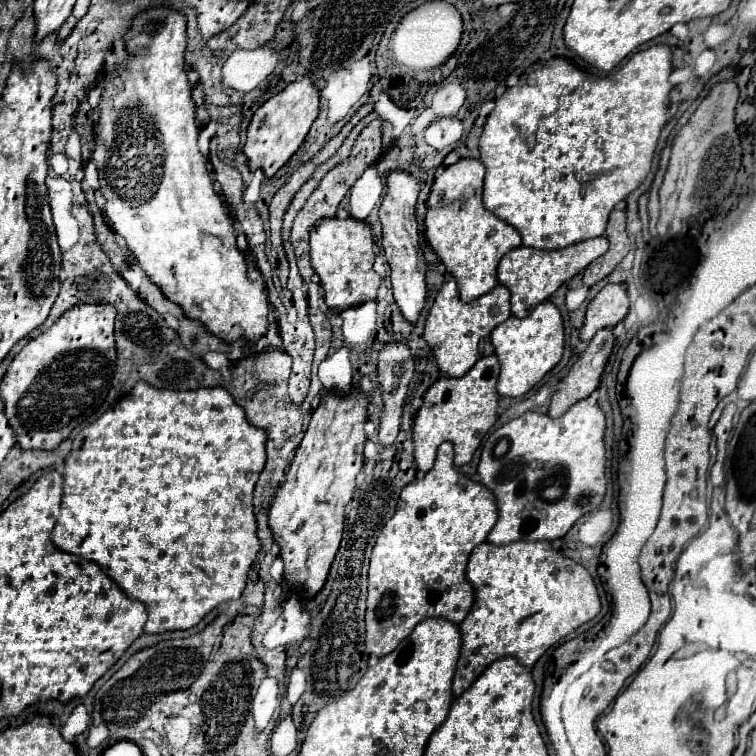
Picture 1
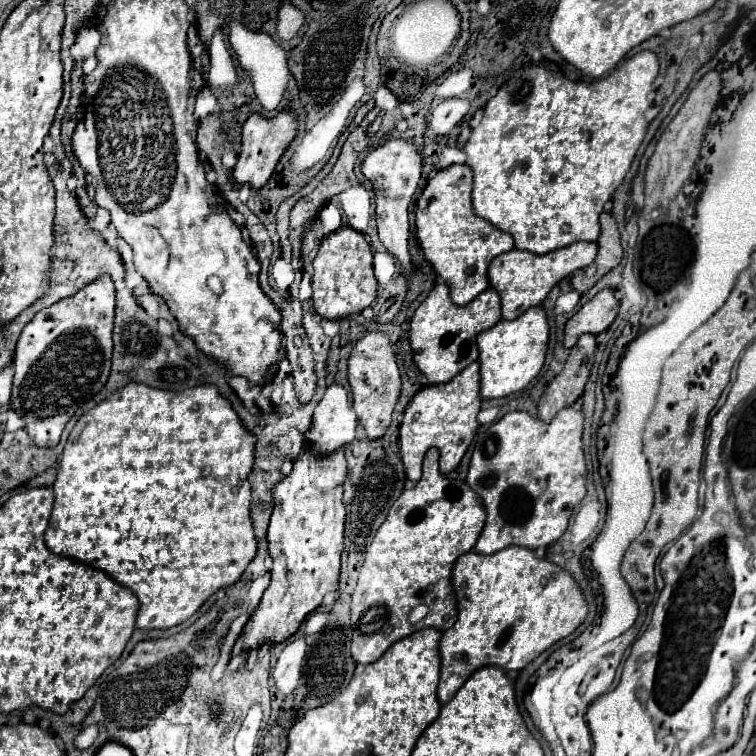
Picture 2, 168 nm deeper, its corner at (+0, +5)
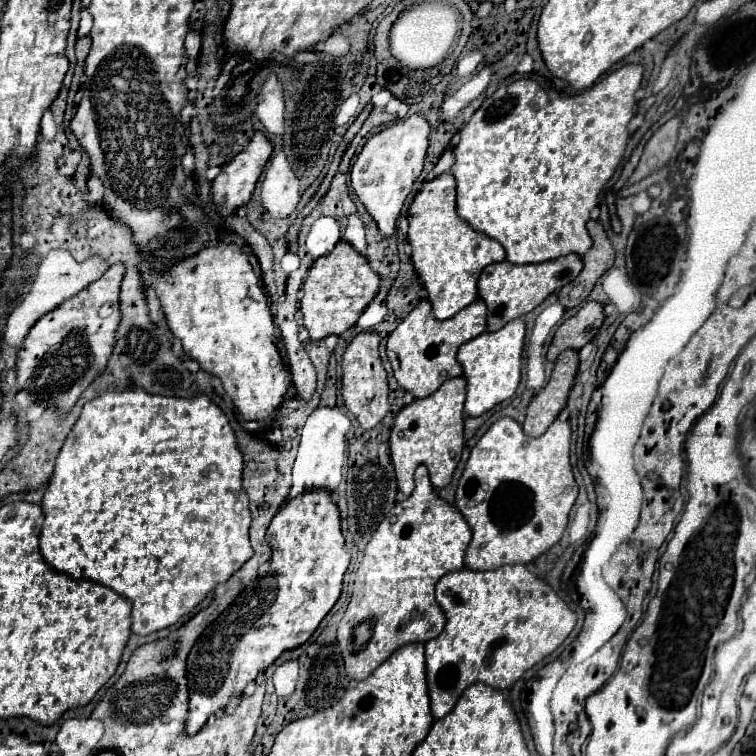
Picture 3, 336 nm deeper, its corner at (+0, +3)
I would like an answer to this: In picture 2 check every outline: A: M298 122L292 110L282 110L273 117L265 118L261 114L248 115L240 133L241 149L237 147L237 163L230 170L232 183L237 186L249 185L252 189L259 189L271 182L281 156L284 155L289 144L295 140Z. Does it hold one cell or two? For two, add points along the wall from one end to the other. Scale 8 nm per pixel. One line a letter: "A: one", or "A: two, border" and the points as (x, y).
A: one

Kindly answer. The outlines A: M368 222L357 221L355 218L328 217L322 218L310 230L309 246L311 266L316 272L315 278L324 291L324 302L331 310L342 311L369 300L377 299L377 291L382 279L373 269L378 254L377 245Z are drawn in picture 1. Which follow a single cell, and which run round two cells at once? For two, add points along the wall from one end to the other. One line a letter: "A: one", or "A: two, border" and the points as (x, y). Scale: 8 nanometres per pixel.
A: one

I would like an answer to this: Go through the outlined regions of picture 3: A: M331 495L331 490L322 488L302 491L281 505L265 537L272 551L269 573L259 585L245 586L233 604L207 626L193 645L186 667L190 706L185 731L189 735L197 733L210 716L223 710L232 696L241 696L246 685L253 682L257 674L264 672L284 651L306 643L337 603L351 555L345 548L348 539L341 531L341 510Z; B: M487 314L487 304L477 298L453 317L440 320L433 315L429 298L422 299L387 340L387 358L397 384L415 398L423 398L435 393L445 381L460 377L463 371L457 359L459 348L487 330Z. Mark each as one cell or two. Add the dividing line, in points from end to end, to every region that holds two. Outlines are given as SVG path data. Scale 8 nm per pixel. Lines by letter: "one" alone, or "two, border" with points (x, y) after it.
A: one
B: one

